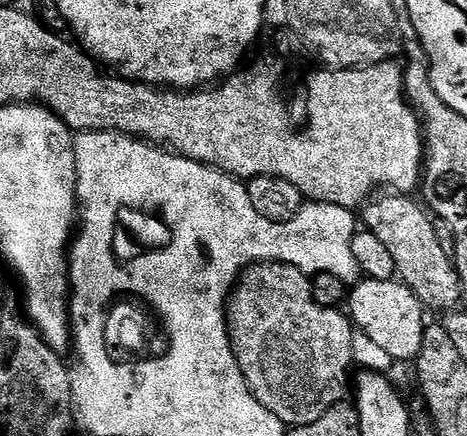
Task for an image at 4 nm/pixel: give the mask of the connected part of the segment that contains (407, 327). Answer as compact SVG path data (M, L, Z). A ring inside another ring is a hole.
M362 278L360 282L361 284L354 291L352 288L347 295L347 311L354 328L360 334L362 331L383 354L390 355L393 359L416 360L427 326L427 311L421 300L413 294L410 287L400 281Z

